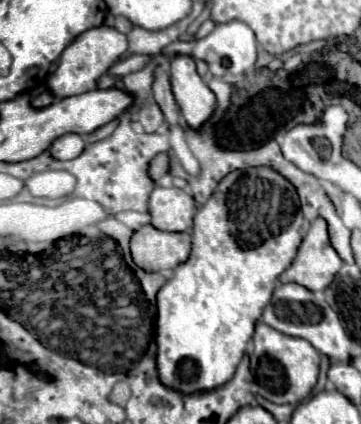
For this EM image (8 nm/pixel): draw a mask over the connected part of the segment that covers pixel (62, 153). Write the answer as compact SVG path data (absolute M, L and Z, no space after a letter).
M76 133L62 135L50 145L50 155L54 159L60 159L60 161L76 159L82 151L84 151L84 143L82 143L82 137L76 135Z

